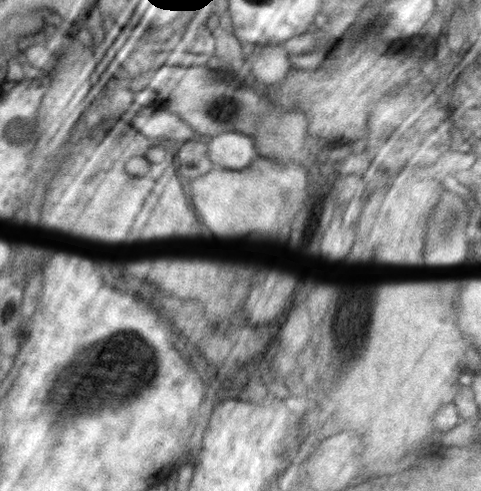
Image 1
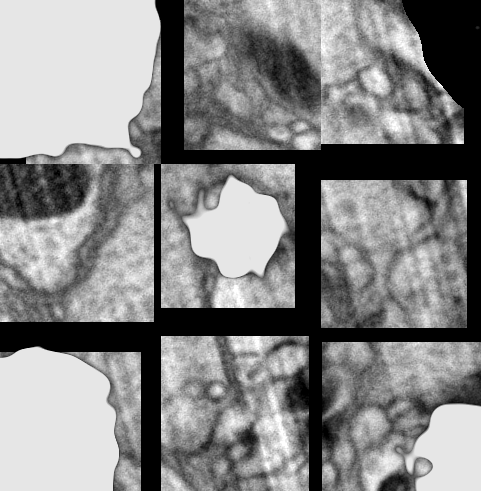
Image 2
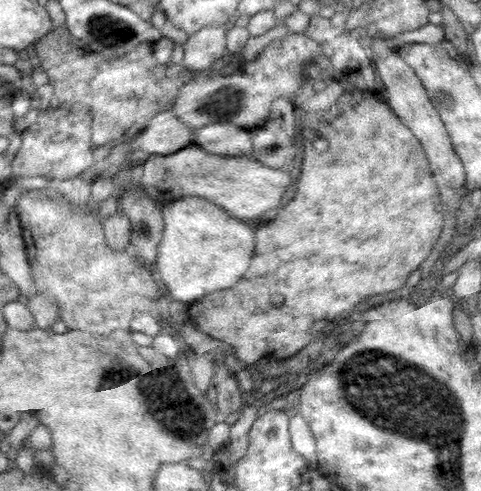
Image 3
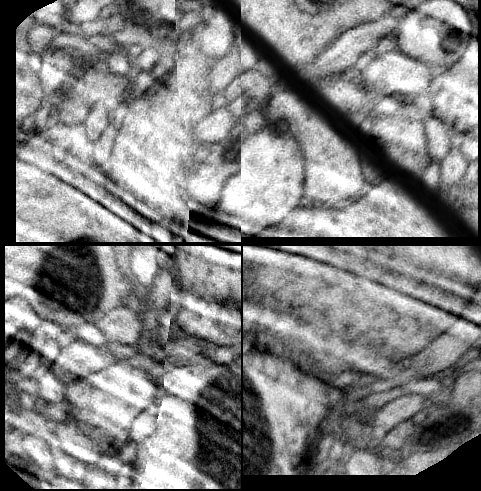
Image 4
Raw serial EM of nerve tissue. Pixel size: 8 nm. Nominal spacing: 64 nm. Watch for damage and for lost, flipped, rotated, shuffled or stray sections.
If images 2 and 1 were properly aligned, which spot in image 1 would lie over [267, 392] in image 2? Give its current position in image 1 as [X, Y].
[201, 130]

